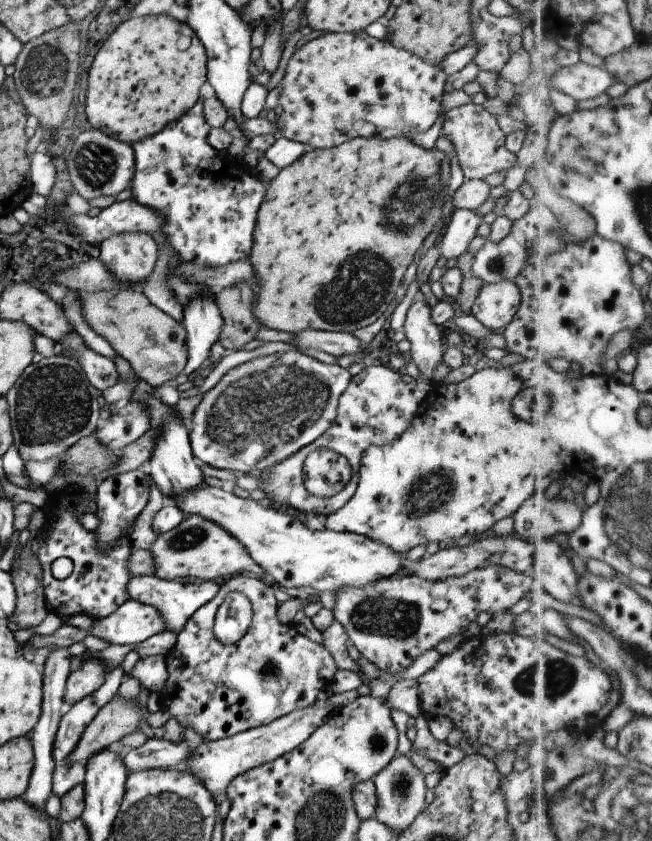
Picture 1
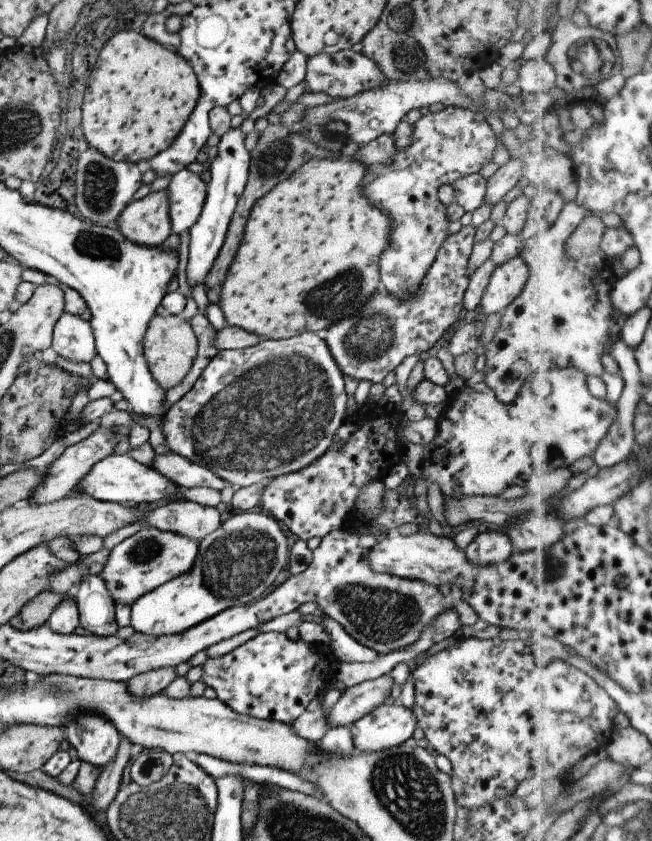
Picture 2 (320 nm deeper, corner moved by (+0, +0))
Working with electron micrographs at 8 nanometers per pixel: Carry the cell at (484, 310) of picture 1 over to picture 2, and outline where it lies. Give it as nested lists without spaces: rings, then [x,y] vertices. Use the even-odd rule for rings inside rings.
[[[515,255],[507,262],[496,266],[480,298],[478,310],[482,317],[495,312],[501,314],[521,292],[527,275],[528,268],[520,255]]]

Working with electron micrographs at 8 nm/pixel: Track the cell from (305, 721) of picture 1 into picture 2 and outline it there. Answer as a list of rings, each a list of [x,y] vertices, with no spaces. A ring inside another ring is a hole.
[[[381,675],[376,679],[346,688],[328,712],[323,713],[328,728],[350,726],[375,707],[387,702],[393,683],[389,675]]]

